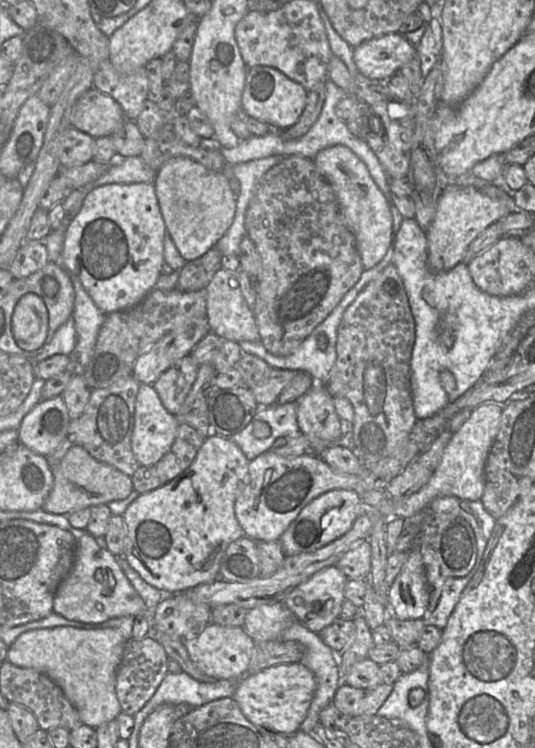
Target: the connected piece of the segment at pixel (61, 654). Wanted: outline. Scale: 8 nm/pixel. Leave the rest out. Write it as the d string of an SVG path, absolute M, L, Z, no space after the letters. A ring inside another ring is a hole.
M39 628L26 631L17 637L8 648L7 661L48 675L76 708L81 722L96 729L106 722L116 720L122 712L116 695L116 674L127 641L116 628Z

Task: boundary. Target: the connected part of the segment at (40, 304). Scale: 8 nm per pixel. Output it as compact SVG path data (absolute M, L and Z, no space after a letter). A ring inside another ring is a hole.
M34 293L23 295L12 315L12 334L23 350L32 351L45 341L48 332L48 310L42 298Z

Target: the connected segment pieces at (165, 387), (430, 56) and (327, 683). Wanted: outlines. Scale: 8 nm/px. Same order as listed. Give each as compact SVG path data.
M189 354L178 360L153 383L163 406L176 415L196 381L199 365Z
M432 18L426 25L425 32L416 45L422 78L425 78L439 62L442 51L442 28L440 21Z
M294 621L281 635L282 640L293 640L305 647L305 654L300 660L317 679L317 689L307 716L299 730L312 732L319 722L320 712L329 705L341 685L339 654L327 646L318 633L310 631L300 621Z

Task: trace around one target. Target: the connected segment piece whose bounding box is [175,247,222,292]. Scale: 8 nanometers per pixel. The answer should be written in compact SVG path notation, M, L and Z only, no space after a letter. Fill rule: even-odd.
M213 247L201 257L188 261L179 271L176 289L192 292L203 289L221 268L222 254Z

